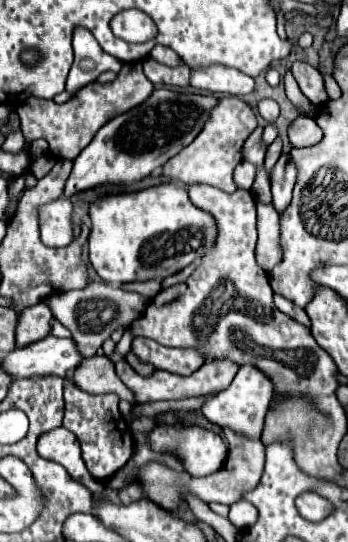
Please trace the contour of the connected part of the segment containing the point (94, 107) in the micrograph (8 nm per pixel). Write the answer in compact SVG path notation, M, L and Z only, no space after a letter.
M142 61L138 63L122 63L120 73L112 83L88 83L82 87L82 91L72 97L70 101L58 105L52 99L38 99L30 97L24 105L18 107L18 117L22 123L22 133L26 141L34 141L38 137L44 137L50 145L50 153L56 159L68 159L73 161L76 155L92 141L96 131L108 123L112 117L130 111L132 107L140 105L150 97L154 91L154 85L146 79L143 72Z

